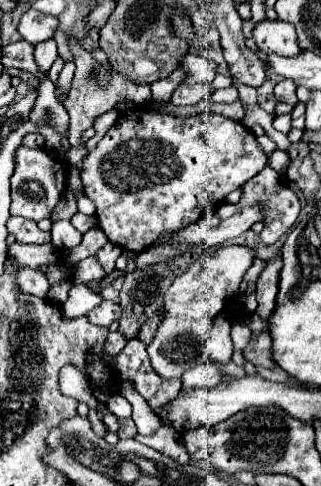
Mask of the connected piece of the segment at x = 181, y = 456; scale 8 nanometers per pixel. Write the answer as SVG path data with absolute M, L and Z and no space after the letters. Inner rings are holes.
M161 426L151 438L143 438L141 434L135 436L137 442L145 444L145 446L151 446L155 450L159 450L161 454L169 456L171 460L179 462L179 464L189 464L189 456L187 456L187 450L185 446L181 446L181 434L175 432L175 428L171 426Z

